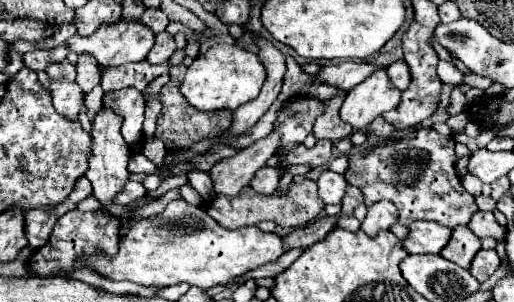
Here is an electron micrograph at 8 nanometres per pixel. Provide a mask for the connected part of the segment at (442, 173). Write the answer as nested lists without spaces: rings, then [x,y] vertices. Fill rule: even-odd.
[[[418,129],[414,133],[408,133],[400,139],[390,139],[380,147],[374,147],[372,151],[358,151],[350,155],[350,165],[346,169],[346,179],[350,185],[358,187],[364,193],[364,203],[370,207],[382,199],[392,201],[398,211],[400,211],[400,225],[410,227],[414,221],[424,219],[424,221],[438,221],[444,223],[446,227],[454,229],[456,225],[468,225],[472,215],[478,211],[474,197],[462,189],[460,179],[456,177],[456,155],[454,155],[454,139],[444,137],[436,133],[434,129]]]

